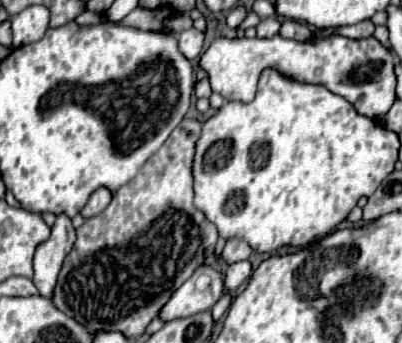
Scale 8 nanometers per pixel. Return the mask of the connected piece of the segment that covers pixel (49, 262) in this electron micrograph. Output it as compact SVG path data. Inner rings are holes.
M59 215L55 225L51 227L49 239L39 243L35 251L33 283L37 285L39 295L47 299L51 297L59 269L65 261L65 255L69 255L73 243L75 243L75 227L67 215Z

